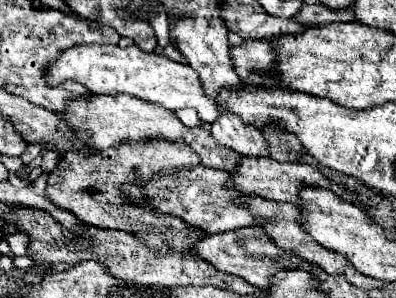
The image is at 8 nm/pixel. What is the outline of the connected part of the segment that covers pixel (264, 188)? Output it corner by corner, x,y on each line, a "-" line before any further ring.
243,157
233,173
233,179
227,183
231,189
245,193
245,195
257,195
263,199
273,199
273,201
291,201
297,205
297,191
301,191
301,187
313,185
313,187
321,187
321,189
331,189
335,193
339,193
341,197
349,199
351,203
359,203
355,193
343,191
339,185
331,183
329,179
325,179
315,167
311,165
303,165
303,163
275,163
271,157
269,159
253,159
253,157

